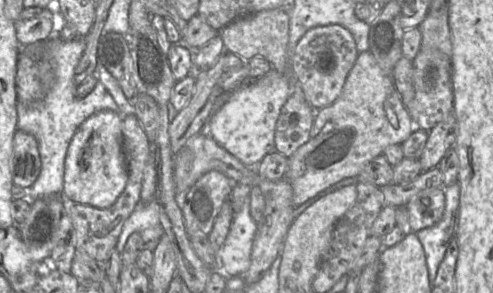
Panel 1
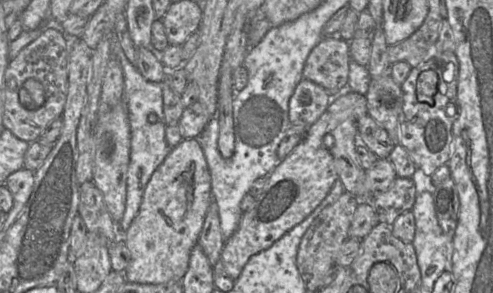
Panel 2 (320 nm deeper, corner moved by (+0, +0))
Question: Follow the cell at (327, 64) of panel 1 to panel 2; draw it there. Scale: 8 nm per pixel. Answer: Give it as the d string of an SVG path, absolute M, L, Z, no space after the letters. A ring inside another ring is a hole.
M339 36L323 38L309 53L303 78L322 86L329 95L345 91L350 59L349 42Z

